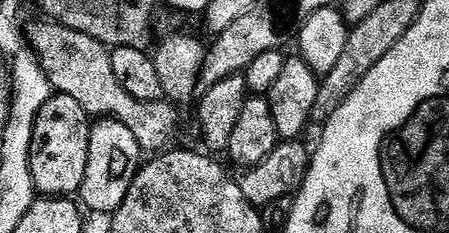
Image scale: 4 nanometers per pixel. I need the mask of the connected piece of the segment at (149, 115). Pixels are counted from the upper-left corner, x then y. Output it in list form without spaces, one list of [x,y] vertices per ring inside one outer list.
[[[41,18],[38,24],[27,28],[27,39],[50,85],[58,93],[75,98],[90,117],[115,118],[123,122],[123,126],[127,126],[127,130],[135,134],[139,146],[146,153],[157,154],[172,145],[169,143],[176,138],[177,131],[181,128],[178,105],[165,98],[157,101],[139,101],[132,97],[116,78],[112,69],[110,49],[104,44],[87,34],[79,34],[79,30],[71,30],[48,18]]]

